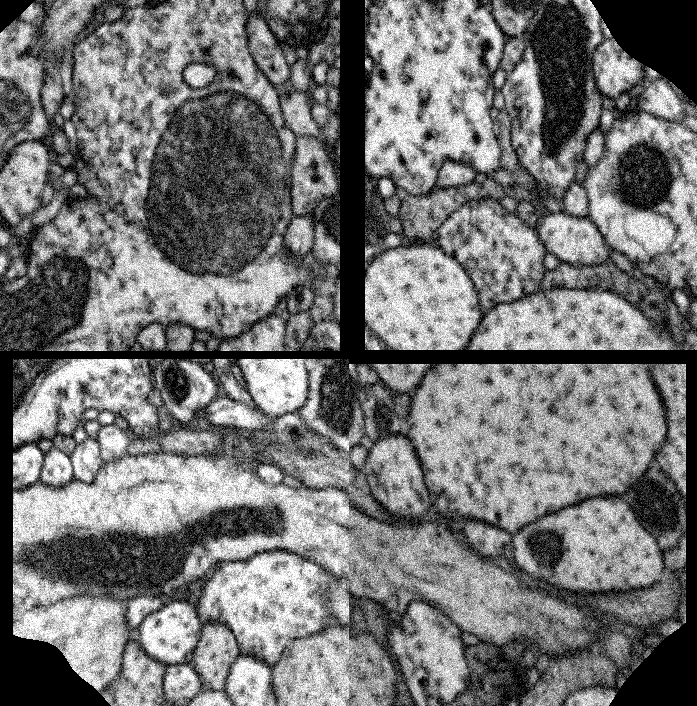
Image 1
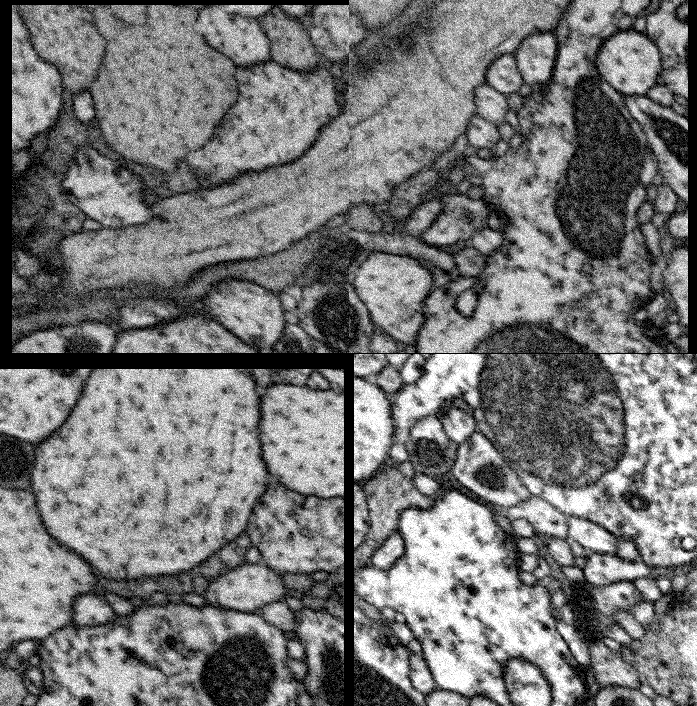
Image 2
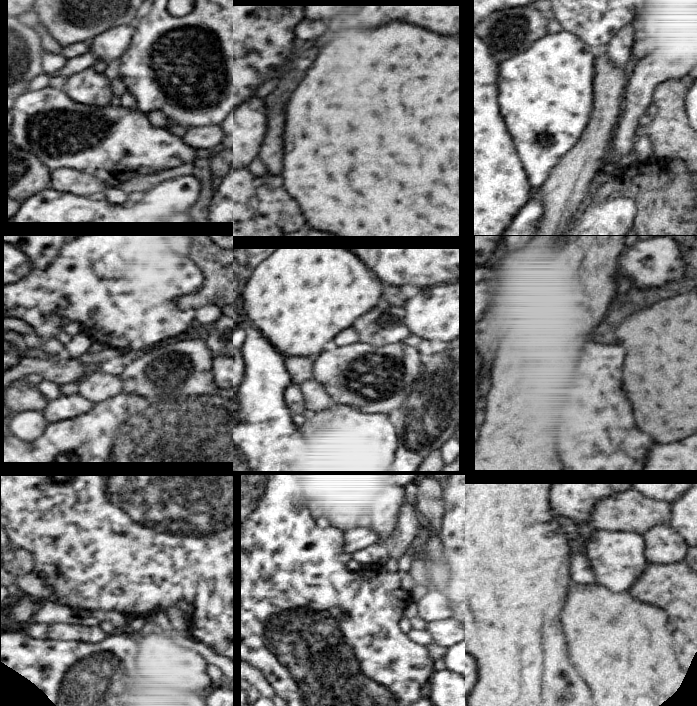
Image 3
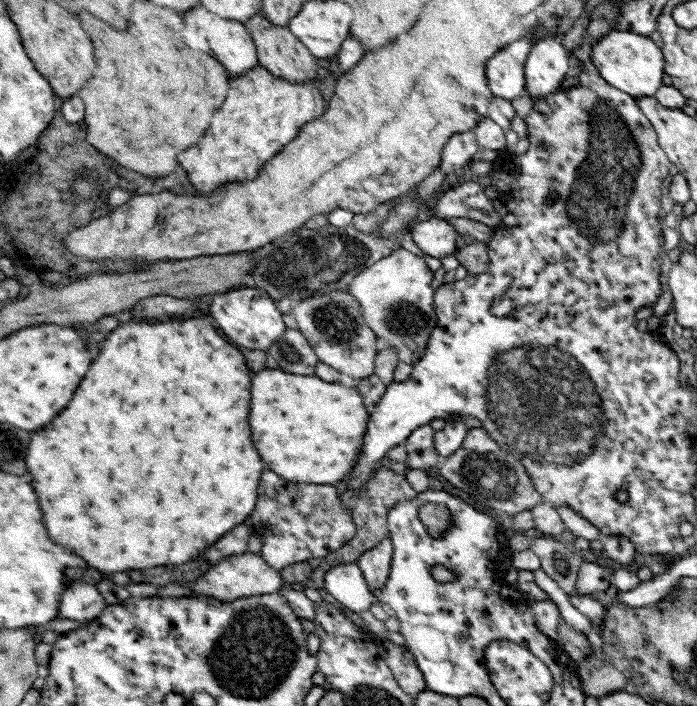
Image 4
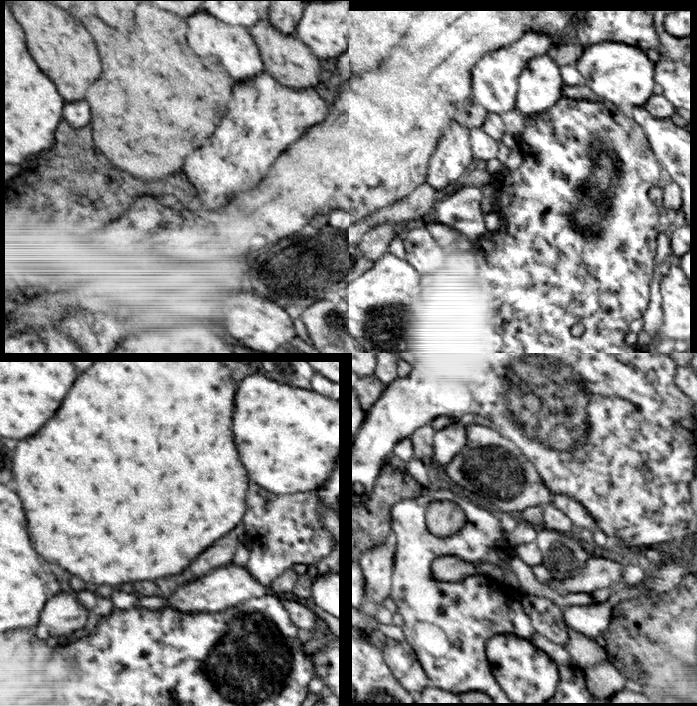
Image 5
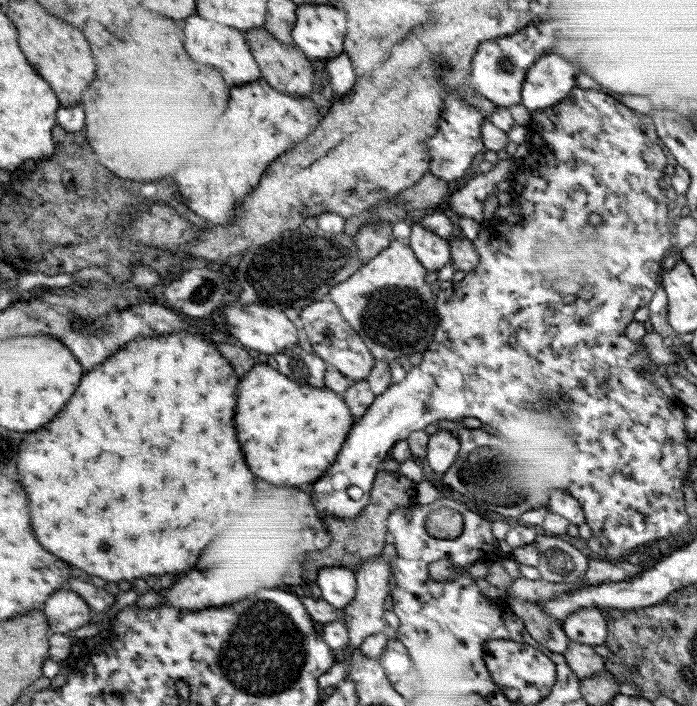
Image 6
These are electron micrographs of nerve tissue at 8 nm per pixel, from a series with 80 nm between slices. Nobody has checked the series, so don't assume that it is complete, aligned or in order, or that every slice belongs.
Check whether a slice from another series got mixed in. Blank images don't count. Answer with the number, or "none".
none

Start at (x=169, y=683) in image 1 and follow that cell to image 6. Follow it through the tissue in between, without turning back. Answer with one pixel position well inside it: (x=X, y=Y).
(x=282, y=13)

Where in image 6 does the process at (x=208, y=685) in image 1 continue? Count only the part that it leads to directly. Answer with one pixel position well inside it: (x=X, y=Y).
(x=287, y=70)

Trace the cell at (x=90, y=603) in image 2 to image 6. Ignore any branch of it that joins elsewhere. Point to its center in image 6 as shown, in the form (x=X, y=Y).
(x=67, y=611)

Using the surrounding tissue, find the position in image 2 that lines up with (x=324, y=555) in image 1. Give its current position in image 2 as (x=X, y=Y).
(x=266, y=182)

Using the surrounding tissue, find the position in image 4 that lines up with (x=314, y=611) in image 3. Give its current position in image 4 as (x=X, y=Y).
(x=570, y=222)

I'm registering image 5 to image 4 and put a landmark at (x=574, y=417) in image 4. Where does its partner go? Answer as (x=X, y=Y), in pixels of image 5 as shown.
(x=577, y=413)

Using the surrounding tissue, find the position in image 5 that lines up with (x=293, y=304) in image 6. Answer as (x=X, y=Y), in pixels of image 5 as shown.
(x=298, y=304)

